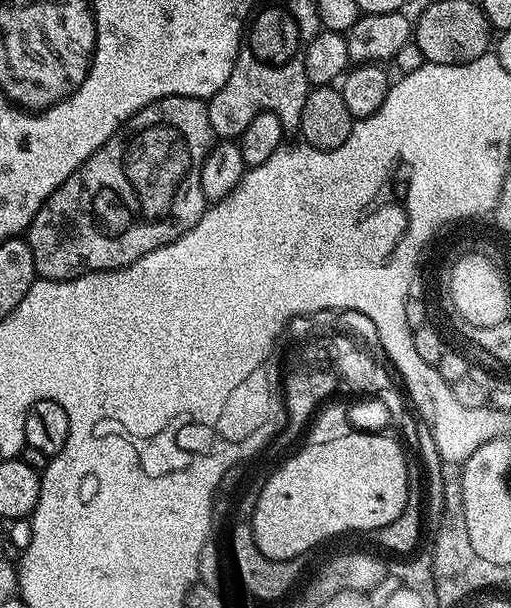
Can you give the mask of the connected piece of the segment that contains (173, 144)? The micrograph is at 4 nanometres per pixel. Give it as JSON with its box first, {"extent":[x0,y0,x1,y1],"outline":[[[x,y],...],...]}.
{"extent":[24,95,215,281],"outline":[[[173,95],[140,109],[50,194],[30,222],[24,238],[32,249],[35,276],[64,281],[93,271],[115,271],[188,233],[206,213],[208,200],[200,185],[200,169],[215,142],[203,100]]]}

